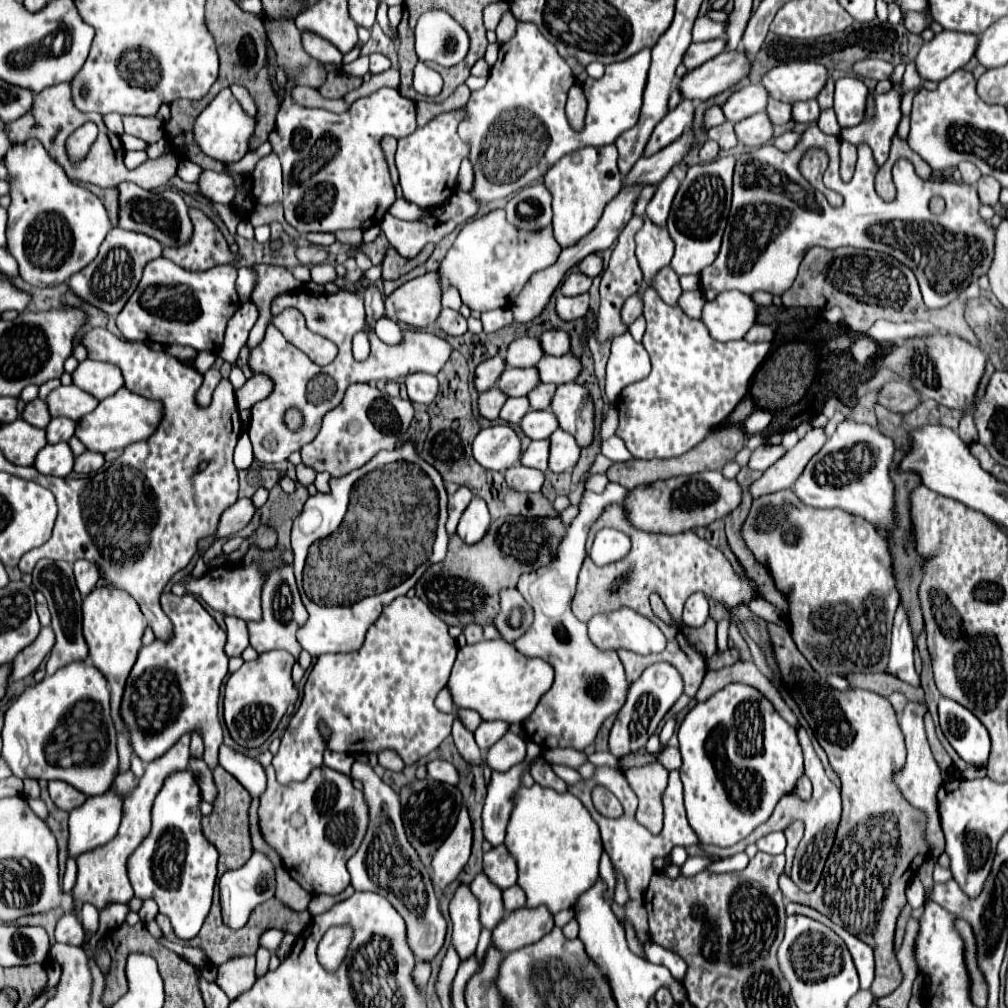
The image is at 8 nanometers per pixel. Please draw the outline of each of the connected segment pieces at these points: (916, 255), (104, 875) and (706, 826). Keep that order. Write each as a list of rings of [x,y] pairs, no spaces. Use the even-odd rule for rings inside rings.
[[[812,125],[802,133],[800,143],[790,153],[782,153],[774,145],[764,145],[738,157],[722,249],[716,261],[700,275],[702,289],[710,291],[704,293],[706,299],[712,301],[714,295],[728,289],[738,289],[748,295],[756,291],[782,295],[794,283],[804,253],[816,245],[824,249],[848,245],[896,257],[904,265],[910,265],[920,283],[924,303],[932,309],[944,307],[950,303],[952,291],[966,289],[972,279],[986,273],[994,255],[994,229],[978,215],[980,201],[974,187],[950,181],[924,181],[914,173],[910,161],[900,159],[892,169],[898,195],[896,201],[886,203],[874,189],[878,165],[868,145],[858,145],[856,173],[848,183],[844,183],[838,173],[838,149],[840,141],[836,137],[824,135]],[[814,147],[828,153],[830,161],[824,173],[824,185],[844,195],[844,205],[840,209],[832,209],[826,197],[800,173],[800,159]],[[934,195],[946,201],[946,211],[942,215],[932,215],[928,211],[928,201]]]
[[[184,735],[182,741],[178,741],[170,749],[170,753],[164,753],[162,757],[158,757],[158,761],[148,763],[144,777],[138,781],[138,787],[124,799],[124,817],[122,817],[122,825],[120,825],[118,835],[110,843],[78,855],[78,859],[76,859],[76,863],[78,863],[78,881],[72,889],[72,897],[74,897],[74,911],[72,913],[74,915],[80,915],[84,903],[92,903],[98,911],[102,911],[110,903],[128,903],[134,897],[130,879],[126,875],[126,861],[128,861],[130,853],[134,853],[134,849],[144,841],[146,833],[150,831],[152,801],[154,801],[158,789],[162,787],[164,779],[170,773],[188,767],[188,761],[190,761],[188,745],[190,745],[190,735]]]
[[[730,683],[708,701],[698,703],[680,723],[678,741],[684,761],[680,767],[680,779],[684,783],[686,813],[702,845],[730,847],[746,839],[770,817],[780,797],[790,793],[798,777],[804,773],[796,729],[786,723],[776,713],[774,705],[752,685]]]

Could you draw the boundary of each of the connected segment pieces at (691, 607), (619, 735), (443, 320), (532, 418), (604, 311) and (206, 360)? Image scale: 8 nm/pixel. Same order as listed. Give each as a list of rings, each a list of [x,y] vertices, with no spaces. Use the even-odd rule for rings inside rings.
[[[694,593],[688,597],[688,601],[684,603],[684,617],[682,621],[688,627],[702,627],[708,619],[710,611],[708,611],[708,597],[704,593]]]
[[[668,663],[650,665],[642,673],[642,677],[638,681],[634,681],[628,689],[628,699],[626,699],[622,711],[618,713],[618,717],[614,721],[614,727],[610,731],[610,753],[616,755],[616,757],[622,757],[622,755],[634,753],[640,747],[644,747],[646,741],[650,739],[650,735],[656,731],[662,717],[666,715],[666,711],[670,709],[670,705],[676,703],[676,699],[680,695],[682,695],[680,673]]]
[[[442,309],[436,327],[448,335],[464,335],[466,333],[466,319],[458,311]]]
[[[530,411],[524,415],[520,427],[530,439],[548,439],[558,429],[558,419],[550,411]]]
[[[632,217],[630,219],[630,223],[624,227],[624,231],[618,237],[618,243],[614,247],[614,253],[610,257],[608,267],[604,269],[602,283],[600,283],[600,313],[598,313],[598,325],[594,329],[594,335],[596,335],[598,343],[612,341],[614,337],[618,337],[618,335],[628,331],[626,323],[622,321],[620,309],[622,309],[626,297],[634,295],[642,285],[642,271],[638,267],[638,259],[636,259],[636,253],[634,253],[634,249],[636,249],[634,235],[638,233],[638,229],[642,229],[642,225],[644,225],[644,217]]]
[[[201,351],[198,353],[198,357],[196,358],[197,359],[194,362],[193,367],[203,375],[212,367],[213,363],[215,362],[216,354],[212,354],[210,351]]]

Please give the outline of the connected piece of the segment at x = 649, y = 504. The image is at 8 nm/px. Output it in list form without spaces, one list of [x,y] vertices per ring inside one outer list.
[[[704,471],[688,477],[672,477],[652,485],[636,487],[628,493],[624,507],[628,519],[642,531],[682,533],[696,527],[706,527],[716,519],[724,519],[742,503],[744,489],[736,479],[726,479],[720,471]]]

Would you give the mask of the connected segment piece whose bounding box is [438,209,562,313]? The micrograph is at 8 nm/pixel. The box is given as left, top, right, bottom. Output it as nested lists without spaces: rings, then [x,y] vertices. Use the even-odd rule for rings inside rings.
[[[496,209],[484,217],[468,221],[460,229],[454,245],[438,267],[438,275],[442,287],[456,287],[464,305],[484,313],[512,305],[530,275],[554,265],[560,251],[562,249],[552,237],[552,227],[538,233],[518,231],[506,221],[504,209]]]

